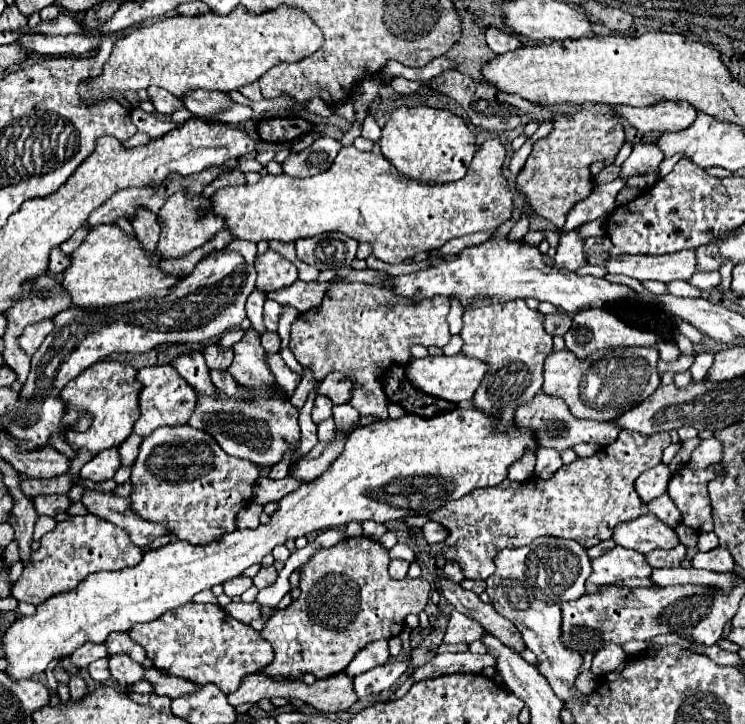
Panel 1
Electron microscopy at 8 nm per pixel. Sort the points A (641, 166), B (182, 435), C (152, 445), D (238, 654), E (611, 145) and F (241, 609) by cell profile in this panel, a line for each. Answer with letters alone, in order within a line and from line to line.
A
B C
D
E
F

